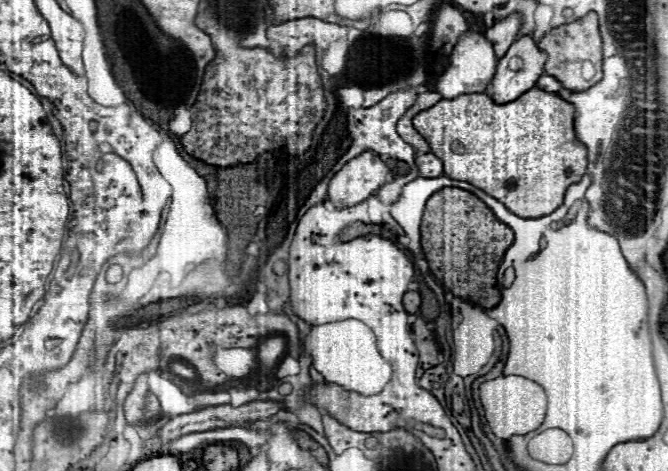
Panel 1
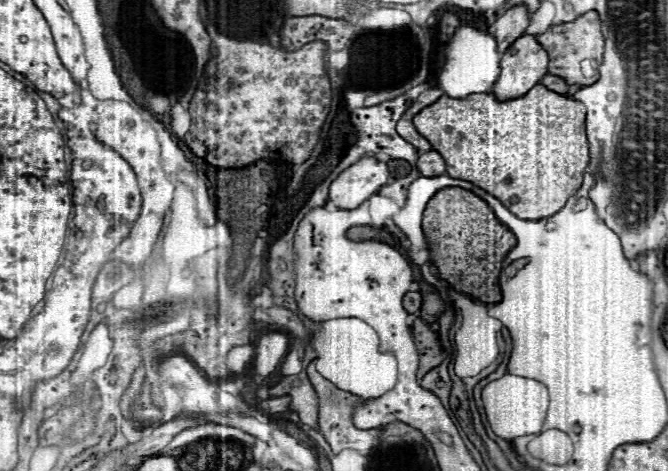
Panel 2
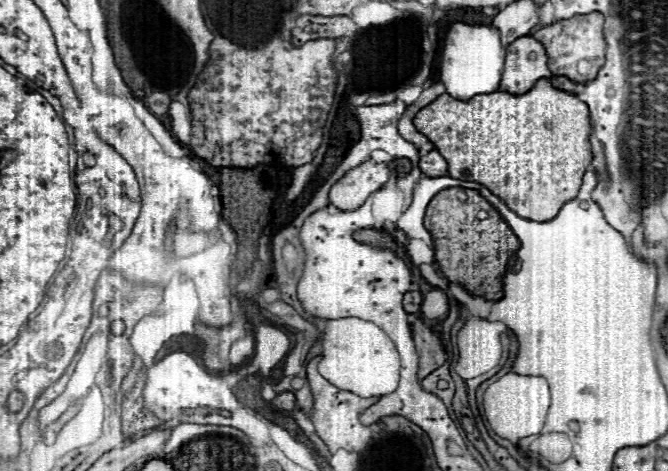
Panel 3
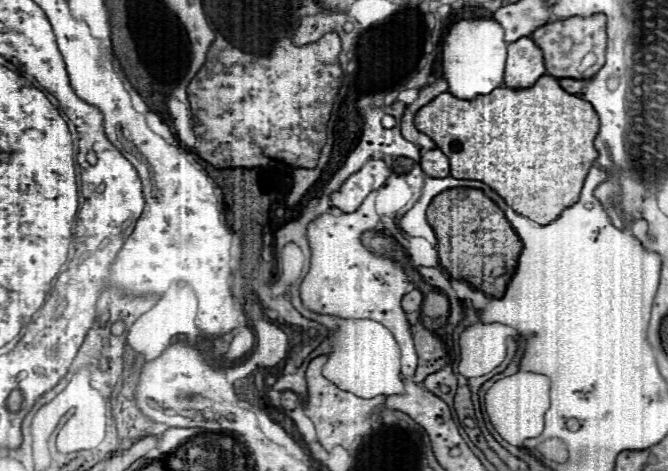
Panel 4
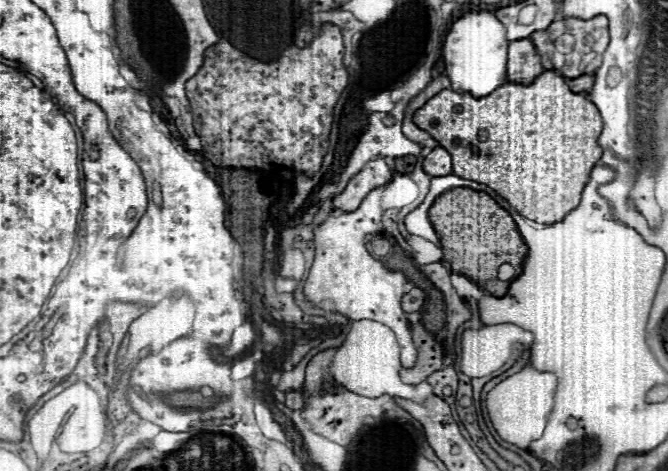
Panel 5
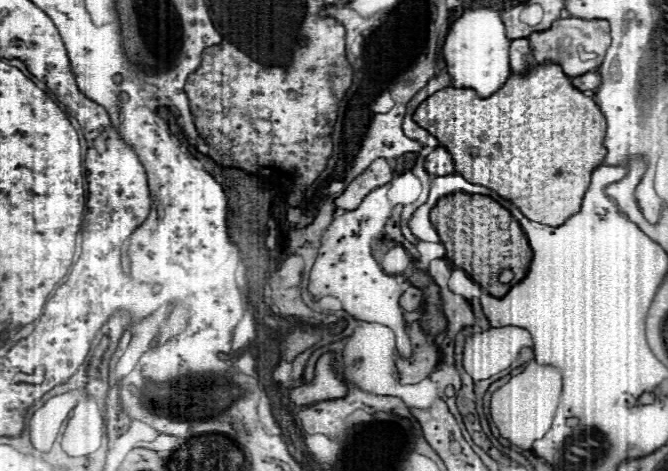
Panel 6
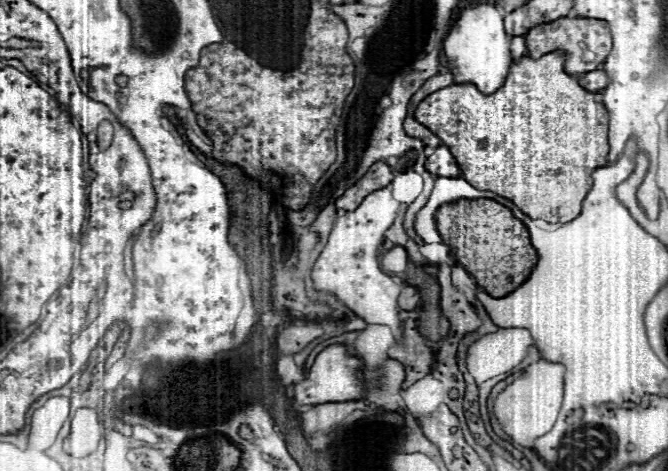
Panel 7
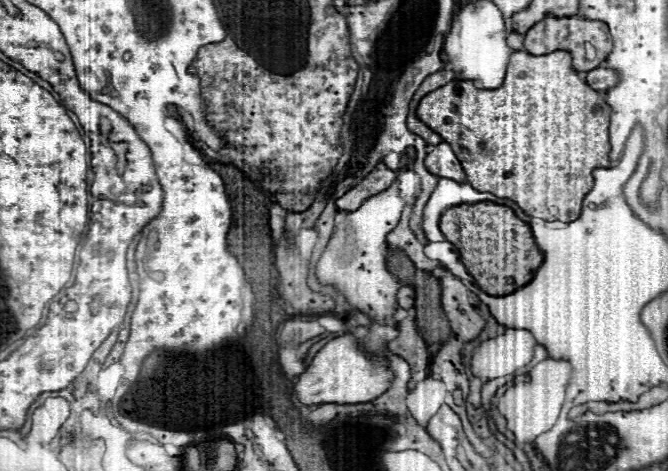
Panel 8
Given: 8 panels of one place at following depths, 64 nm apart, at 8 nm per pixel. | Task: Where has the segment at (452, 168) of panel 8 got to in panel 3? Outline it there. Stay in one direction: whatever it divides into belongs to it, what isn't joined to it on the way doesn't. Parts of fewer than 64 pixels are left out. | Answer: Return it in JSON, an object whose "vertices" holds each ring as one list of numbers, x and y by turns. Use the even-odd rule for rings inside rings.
{"vertices":[[432,150,432,152,424,154,424,156,420,156,420,164,418,166,424,172,424,176,430,176,430,178,434,178,434,176,446,176,448,174,448,164,440,156,438,150]]}

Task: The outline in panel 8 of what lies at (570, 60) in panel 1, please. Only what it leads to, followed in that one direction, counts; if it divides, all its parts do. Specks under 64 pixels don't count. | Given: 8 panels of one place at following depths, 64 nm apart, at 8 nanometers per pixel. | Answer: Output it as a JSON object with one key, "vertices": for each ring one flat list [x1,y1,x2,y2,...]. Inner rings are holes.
{"vertices":[[544,16,538,24,534,24,526,32,524,50,542,56,556,50,566,50,572,54,572,66,576,72,590,72,606,60,606,56,612,52,612,40,606,24,596,20,584,20,584,18,556,18,556,16]]}

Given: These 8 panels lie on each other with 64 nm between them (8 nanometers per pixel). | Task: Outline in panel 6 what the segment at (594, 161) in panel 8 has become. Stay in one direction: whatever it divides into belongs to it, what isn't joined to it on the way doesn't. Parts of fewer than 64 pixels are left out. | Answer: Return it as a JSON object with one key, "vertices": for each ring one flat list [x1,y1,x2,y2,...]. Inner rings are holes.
{"vertices":[[540,62,524,74,510,74,506,84,490,98,480,98,472,88,442,88,416,108,414,120,450,150,456,172,462,178,510,200,528,220,550,226,564,224,578,212,582,196,590,186,590,174,604,164,602,160,606,156,606,118,600,106,592,96,574,88,570,78,554,62]]}

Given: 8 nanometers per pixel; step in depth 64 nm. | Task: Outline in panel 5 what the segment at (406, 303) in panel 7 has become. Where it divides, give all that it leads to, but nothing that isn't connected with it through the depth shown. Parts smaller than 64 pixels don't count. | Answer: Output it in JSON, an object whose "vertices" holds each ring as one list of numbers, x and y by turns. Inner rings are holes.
{"vertices":[[412,288,408,294,404,294,404,298,402,298,402,308,406,310,406,312,416,312,416,310,420,310,422,308,422,304,424,304,424,292,420,290,420,288]]}

